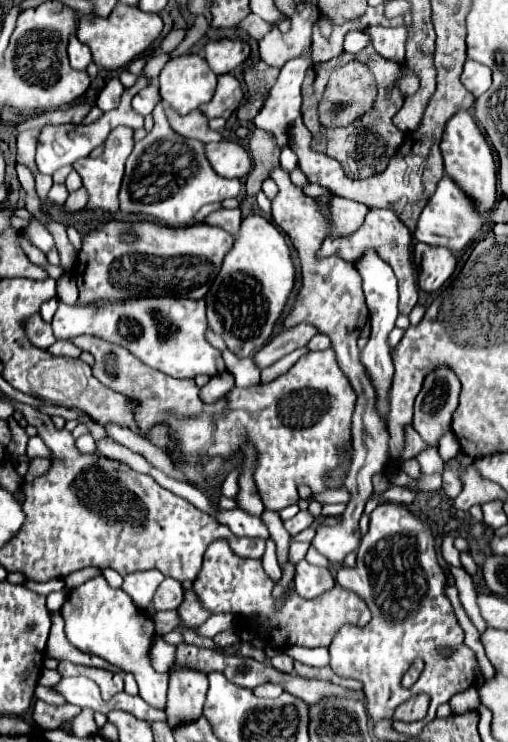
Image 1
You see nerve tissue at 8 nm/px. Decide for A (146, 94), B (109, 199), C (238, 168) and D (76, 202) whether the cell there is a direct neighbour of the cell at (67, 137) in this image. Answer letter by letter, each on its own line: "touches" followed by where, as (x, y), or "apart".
A: touches (132, 99)
B: touches (115, 128)
C: apart
D: apart

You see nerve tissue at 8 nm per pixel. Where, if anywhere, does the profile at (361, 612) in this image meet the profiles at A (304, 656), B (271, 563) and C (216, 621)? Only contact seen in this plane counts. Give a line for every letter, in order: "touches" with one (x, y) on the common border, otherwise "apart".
A: touches (306, 646)
B: touches (267, 572)
C: touches (227, 612)

